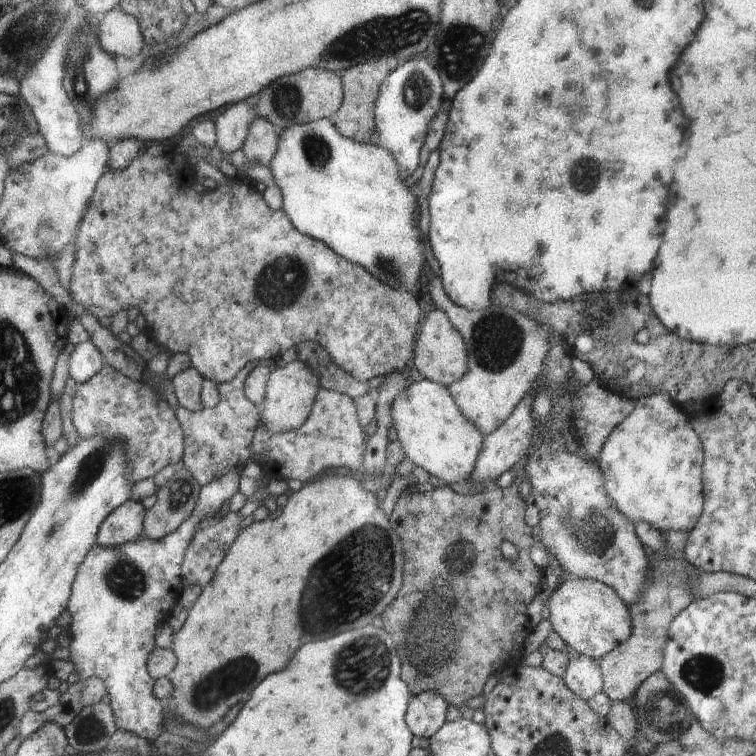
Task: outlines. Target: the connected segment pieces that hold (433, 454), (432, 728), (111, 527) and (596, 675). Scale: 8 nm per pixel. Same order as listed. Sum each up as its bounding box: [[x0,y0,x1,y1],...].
[[391,379,483,484],[408,691,446,738],[99,500,148,548],[562,653,604,701]]

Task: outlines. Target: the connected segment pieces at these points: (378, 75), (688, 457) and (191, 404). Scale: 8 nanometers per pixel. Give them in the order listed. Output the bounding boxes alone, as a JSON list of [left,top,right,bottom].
[[330,55,398,143],[597,394,703,533],[172,366,206,411]]

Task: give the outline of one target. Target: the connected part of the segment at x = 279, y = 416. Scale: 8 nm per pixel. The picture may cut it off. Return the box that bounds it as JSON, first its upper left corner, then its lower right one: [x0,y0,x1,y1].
[260,362,319,432]

